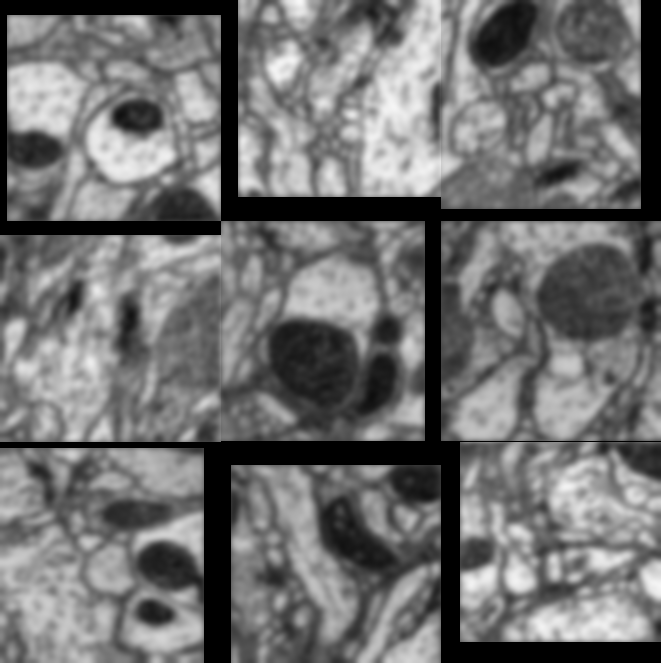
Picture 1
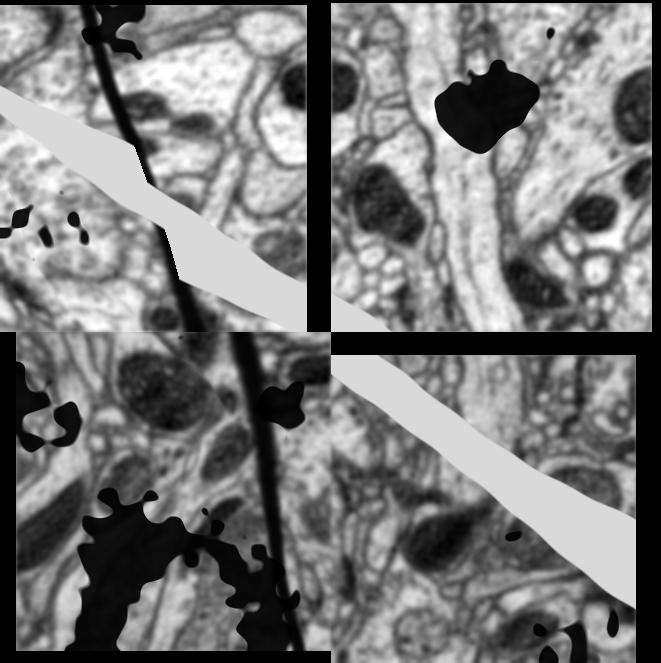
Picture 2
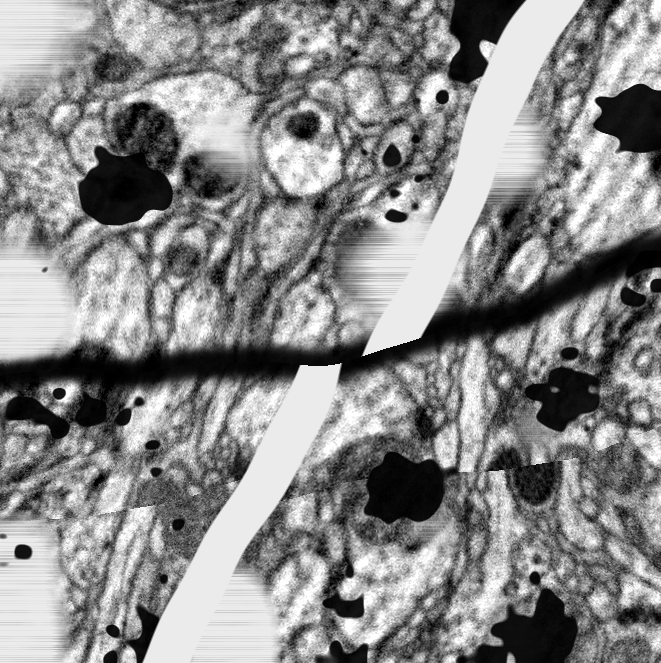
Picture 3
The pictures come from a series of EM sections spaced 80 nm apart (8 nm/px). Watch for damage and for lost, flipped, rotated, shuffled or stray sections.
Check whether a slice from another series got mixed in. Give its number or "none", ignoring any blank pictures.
none

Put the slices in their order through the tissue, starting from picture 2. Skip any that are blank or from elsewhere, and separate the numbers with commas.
2, 1, 3

